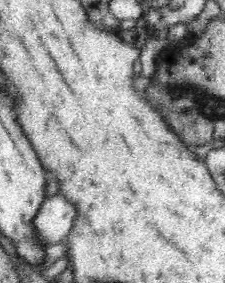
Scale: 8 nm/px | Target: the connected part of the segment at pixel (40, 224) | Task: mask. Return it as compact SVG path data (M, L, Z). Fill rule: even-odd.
M57 193L46 198L34 216L34 228L38 230L39 240L49 246L65 241L76 216L75 205L63 194Z

